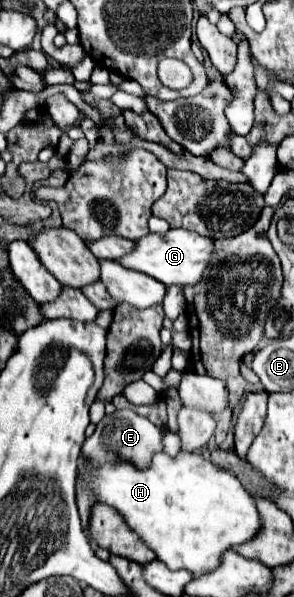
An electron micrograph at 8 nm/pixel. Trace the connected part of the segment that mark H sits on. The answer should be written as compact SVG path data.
M180 451L176 457L156 453L144 471L128 461L104 463L98 469L80 455L78 467L88 467L84 489L122 513L126 523L170 569L186 569L194 575L210 573L228 549L250 541L262 529L254 497L230 471L216 467L200 453Z

